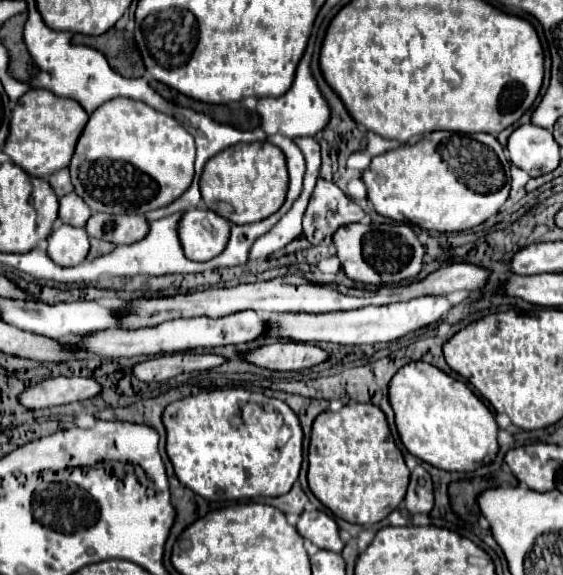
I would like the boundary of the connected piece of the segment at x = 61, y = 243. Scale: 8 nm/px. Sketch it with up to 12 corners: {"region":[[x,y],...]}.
{"region":[[52,227],[48,256],[76,266],[88,254],[84,228]]}

